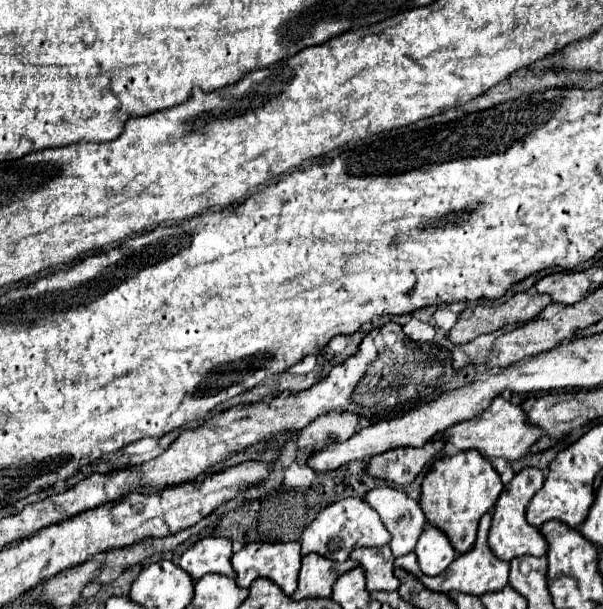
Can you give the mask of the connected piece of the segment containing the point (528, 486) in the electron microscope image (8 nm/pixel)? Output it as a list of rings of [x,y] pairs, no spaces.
[[[524,468],[524,470],[520,470],[514,476],[514,480],[508,486],[504,486],[500,498],[496,500],[494,516],[492,516],[492,526],[490,526],[490,534],[488,534],[488,542],[490,542],[492,552],[500,560],[510,562],[512,558],[518,558],[518,556],[524,556],[524,554],[544,556],[548,552],[548,548],[546,548],[548,542],[542,536],[542,532],[526,522],[526,506],[532,500],[532,496],[542,488],[542,484],[544,484],[542,470],[538,470],[538,468]]]

